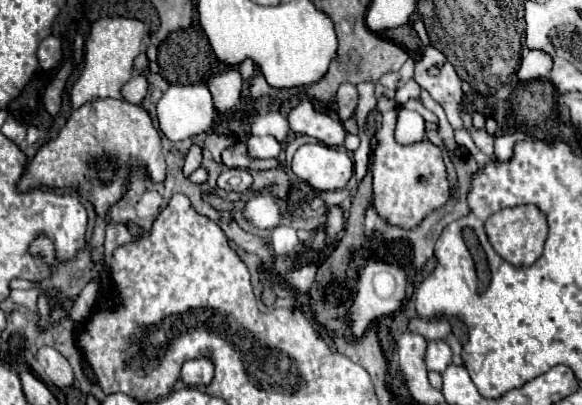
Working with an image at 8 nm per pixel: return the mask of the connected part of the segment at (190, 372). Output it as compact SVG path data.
M192 359L186 361L180 373L180 379L188 387L200 387L200 385L210 385L214 377L214 365L210 359Z

